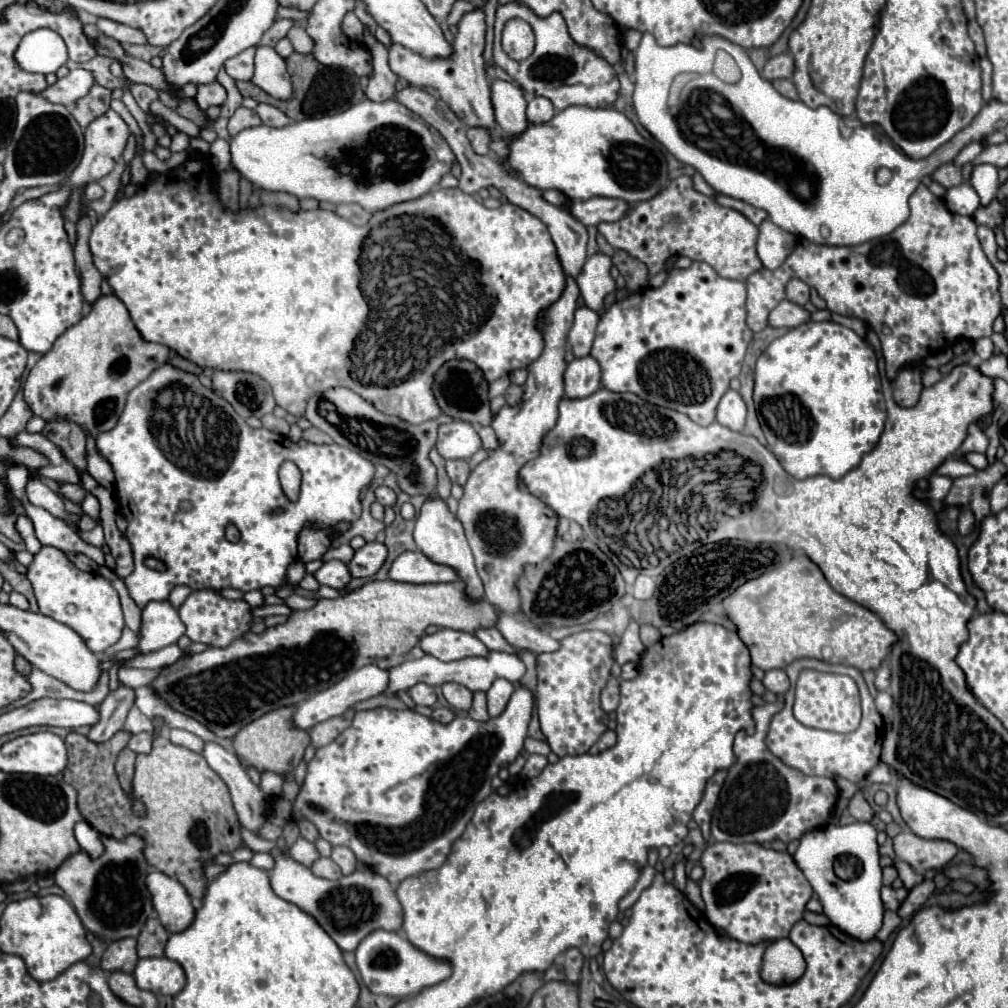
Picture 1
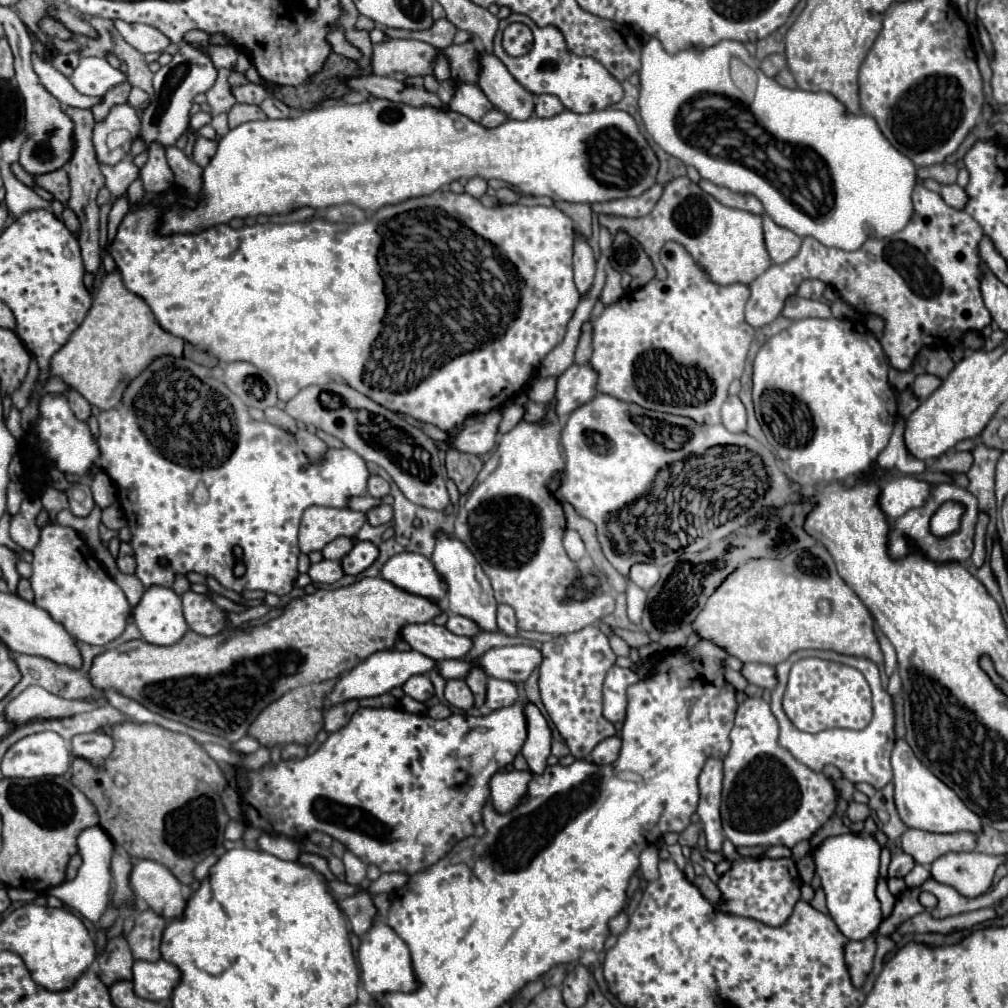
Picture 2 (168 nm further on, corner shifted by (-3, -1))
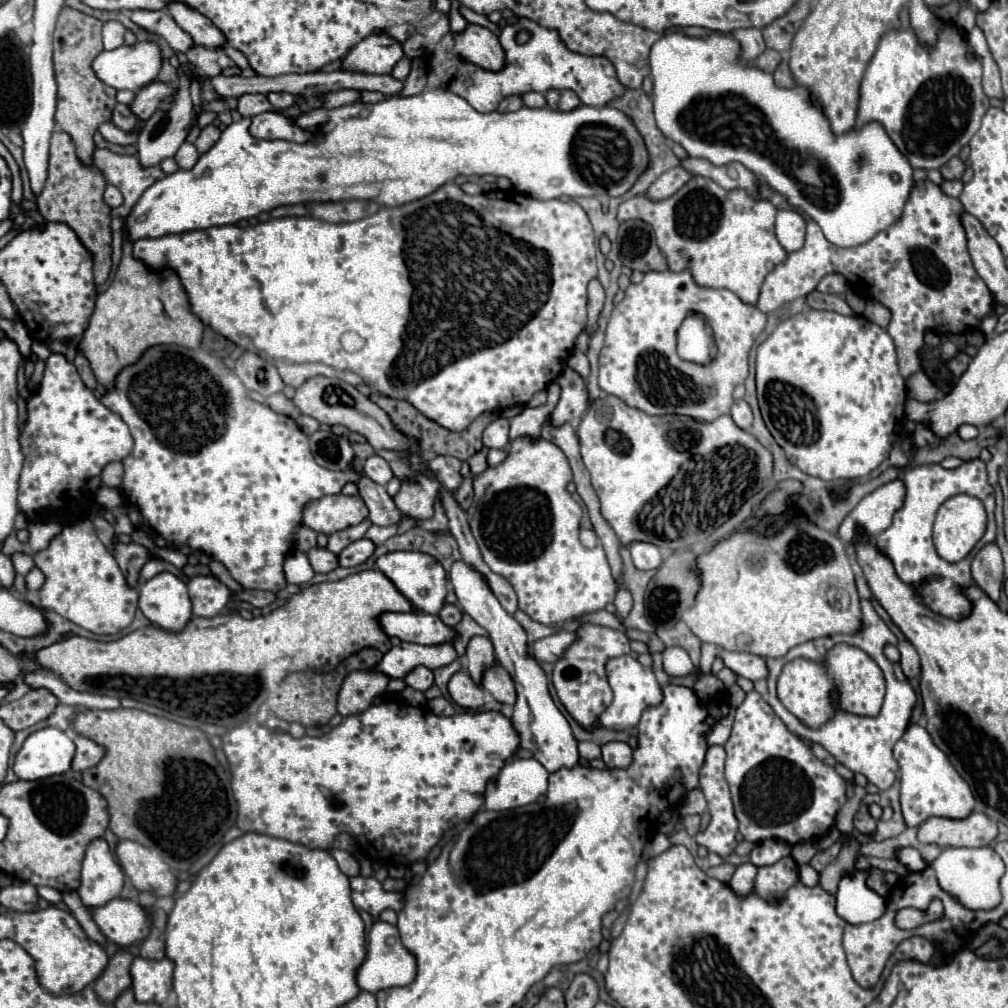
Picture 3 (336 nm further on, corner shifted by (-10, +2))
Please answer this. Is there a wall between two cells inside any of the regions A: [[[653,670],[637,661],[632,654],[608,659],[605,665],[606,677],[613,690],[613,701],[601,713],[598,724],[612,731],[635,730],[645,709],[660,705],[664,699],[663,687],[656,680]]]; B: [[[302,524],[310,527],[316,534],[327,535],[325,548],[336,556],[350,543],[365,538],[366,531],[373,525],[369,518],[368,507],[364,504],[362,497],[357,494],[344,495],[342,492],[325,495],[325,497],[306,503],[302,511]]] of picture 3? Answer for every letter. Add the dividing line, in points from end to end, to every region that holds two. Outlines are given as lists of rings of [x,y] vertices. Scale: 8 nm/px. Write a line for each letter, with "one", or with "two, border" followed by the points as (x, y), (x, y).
A: one
B: two, border (368, 518), (366, 517), (356, 524), (336, 530), (327, 536)

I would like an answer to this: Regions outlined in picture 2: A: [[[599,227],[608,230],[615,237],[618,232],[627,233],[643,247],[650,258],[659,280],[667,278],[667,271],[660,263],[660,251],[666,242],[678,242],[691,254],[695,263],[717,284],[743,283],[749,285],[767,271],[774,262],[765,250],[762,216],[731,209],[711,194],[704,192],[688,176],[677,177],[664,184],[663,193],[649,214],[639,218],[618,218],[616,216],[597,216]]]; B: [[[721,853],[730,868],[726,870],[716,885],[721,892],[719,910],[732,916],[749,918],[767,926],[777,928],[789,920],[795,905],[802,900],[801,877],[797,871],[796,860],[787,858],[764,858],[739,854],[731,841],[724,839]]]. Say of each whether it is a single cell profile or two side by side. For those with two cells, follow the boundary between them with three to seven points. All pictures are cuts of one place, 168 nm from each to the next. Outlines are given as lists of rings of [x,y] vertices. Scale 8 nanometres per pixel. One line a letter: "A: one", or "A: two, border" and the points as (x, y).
A: one
B: one

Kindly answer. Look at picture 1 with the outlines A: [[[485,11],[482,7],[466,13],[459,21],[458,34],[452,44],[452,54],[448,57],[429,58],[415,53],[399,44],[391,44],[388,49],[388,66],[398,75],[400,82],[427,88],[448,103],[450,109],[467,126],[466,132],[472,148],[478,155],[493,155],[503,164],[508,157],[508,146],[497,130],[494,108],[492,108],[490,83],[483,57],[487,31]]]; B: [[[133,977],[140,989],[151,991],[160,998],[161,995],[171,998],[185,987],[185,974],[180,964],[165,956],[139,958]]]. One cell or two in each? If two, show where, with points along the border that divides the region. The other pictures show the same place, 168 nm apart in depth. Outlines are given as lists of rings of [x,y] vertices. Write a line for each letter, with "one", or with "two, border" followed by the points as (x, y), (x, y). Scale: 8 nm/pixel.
A: two, border (467, 126), (483, 126), (488, 131), (490, 134), (489, 147), (492, 154)
B: one

